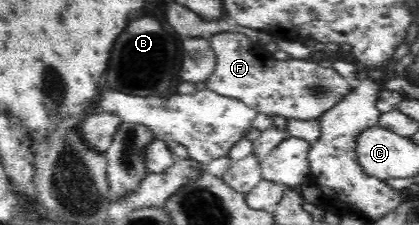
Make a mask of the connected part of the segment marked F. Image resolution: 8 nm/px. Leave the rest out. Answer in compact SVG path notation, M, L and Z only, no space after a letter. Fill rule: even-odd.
M220 32L211 35L209 40L216 56L216 66L214 72L204 81L205 86L222 96L241 100L262 114L278 115L294 120L318 119L323 112L338 104L354 88L332 67L319 66L318 62L310 59L276 60L270 52L250 41L250 38L241 32Z

